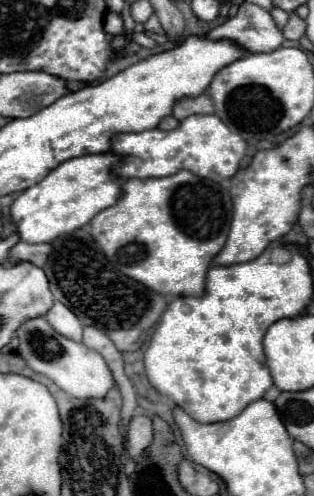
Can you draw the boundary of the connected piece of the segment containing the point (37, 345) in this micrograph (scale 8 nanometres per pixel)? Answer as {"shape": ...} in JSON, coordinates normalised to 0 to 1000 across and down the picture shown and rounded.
{"shape":[[[140,639],[83,647],[57,667],[51,679],[64,683],[57,712],[83,724],[89,740],[102,740],[115,752],[134,752],[159,760],[197,788],[210,788],[229,800],[248,804],[318,804],[338,800],[344,784],[369,776],[357,748],[344,744],[344,732],[331,720],[293,704],[280,704],[268,692],[242,692],[229,683],[210,683],[185,675]]]}

